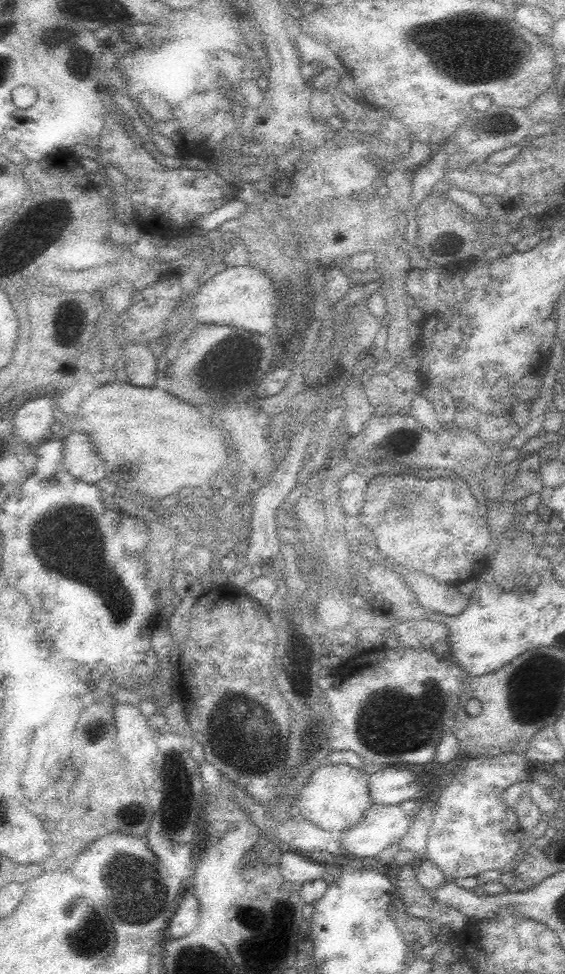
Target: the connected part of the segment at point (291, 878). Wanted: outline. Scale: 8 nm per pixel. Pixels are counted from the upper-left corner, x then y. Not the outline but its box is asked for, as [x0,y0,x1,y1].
[280,852,332,884]

